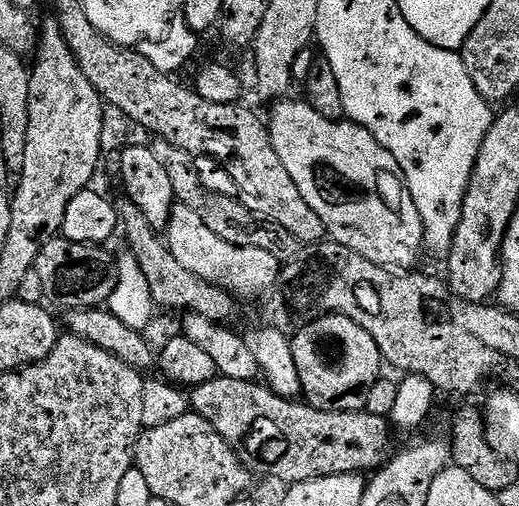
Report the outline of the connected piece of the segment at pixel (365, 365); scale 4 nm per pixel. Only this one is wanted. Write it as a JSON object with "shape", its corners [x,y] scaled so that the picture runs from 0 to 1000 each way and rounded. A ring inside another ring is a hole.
{"shape":[[[626,621],[584,640],[561,668],[561,694],[565,696],[565,719],[572,719],[572,743],[580,751],[584,769],[582,785],[613,810],[640,810],[642,814],[680,814],[682,818],[705,812],[707,785],[713,769],[734,745],[734,733],[742,717],[734,696],[726,688],[726,672],[696,648],[672,625],[663,621]]]}

